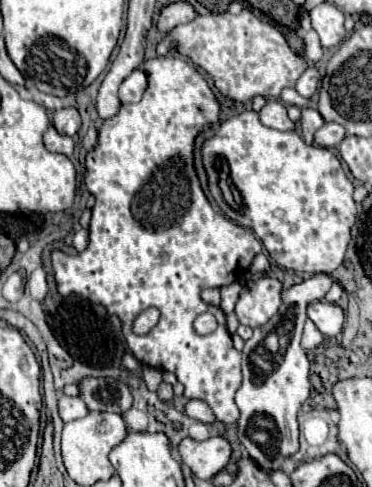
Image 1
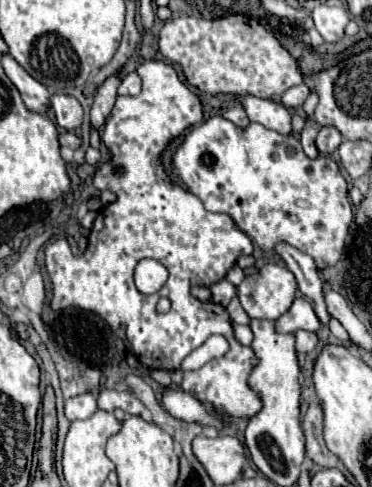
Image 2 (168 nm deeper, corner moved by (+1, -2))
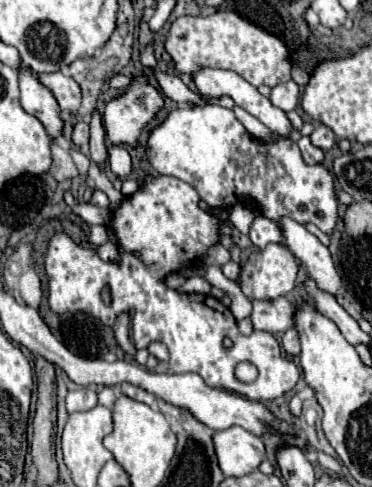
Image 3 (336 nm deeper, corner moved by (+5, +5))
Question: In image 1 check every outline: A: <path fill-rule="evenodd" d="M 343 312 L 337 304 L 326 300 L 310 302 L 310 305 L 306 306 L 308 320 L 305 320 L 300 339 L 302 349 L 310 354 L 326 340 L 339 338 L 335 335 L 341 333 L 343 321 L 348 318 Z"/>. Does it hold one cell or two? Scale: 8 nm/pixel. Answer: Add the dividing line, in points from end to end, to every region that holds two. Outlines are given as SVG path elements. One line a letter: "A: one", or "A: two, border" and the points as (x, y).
A: two, border (308, 320), (316, 326), (326, 339)

